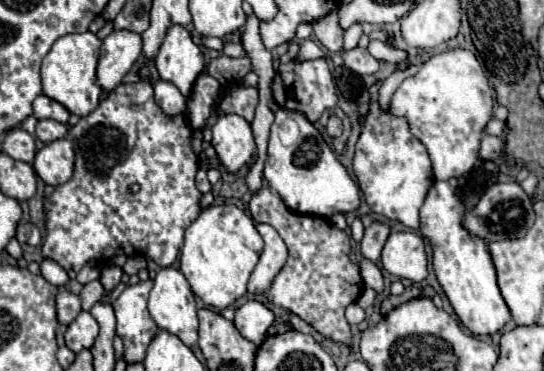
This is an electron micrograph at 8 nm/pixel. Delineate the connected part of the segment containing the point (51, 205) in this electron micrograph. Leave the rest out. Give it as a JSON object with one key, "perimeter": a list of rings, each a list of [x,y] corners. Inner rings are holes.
{"perimeter":[[[143,80],[143,82],[137,82],[137,84],[119,84],[109,96],[105,96],[97,110],[91,112],[89,116],[81,118],[71,130],[69,130],[69,138],[75,146],[75,172],[73,172],[73,178],[61,186],[55,186],[55,192],[45,200],[45,212],[47,212],[47,236],[41,244],[41,256],[43,258],[51,258],[55,260],[61,268],[65,270],[75,270],[79,272],[81,266],[85,266],[89,260],[99,260],[103,256],[111,258],[111,256],[117,256],[119,254],[119,248],[123,250],[125,256],[149,256],[153,262],[157,262],[159,266],[171,266],[175,260],[177,260],[177,254],[179,254],[179,248],[183,244],[183,234],[187,230],[187,226],[195,220],[195,216],[201,214],[201,198],[203,194],[197,190],[195,186],[195,174],[199,170],[199,158],[195,156],[193,148],[191,148],[191,140],[193,140],[193,128],[189,126],[189,120],[185,114],[179,114],[179,116],[167,116],[155,102],[153,98],[153,84],[149,80]],[[139,182],[141,184],[141,190],[137,194],[133,194],[129,188],[131,184]]]}

